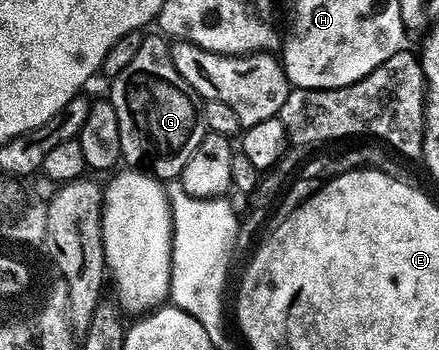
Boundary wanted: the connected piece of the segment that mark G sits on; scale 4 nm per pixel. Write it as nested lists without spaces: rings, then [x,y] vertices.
[[[147,35],[140,50],[124,70],[113,77],[108,98],[116,106],[120,121],[120,150],[122,160],[131,169],[150,173],[157,180],[177,181],[184,162],[192,158],[192,150],[206,136],[199,97],[180,78],[180,70],[170,60],[170,44],[161,35]]]

